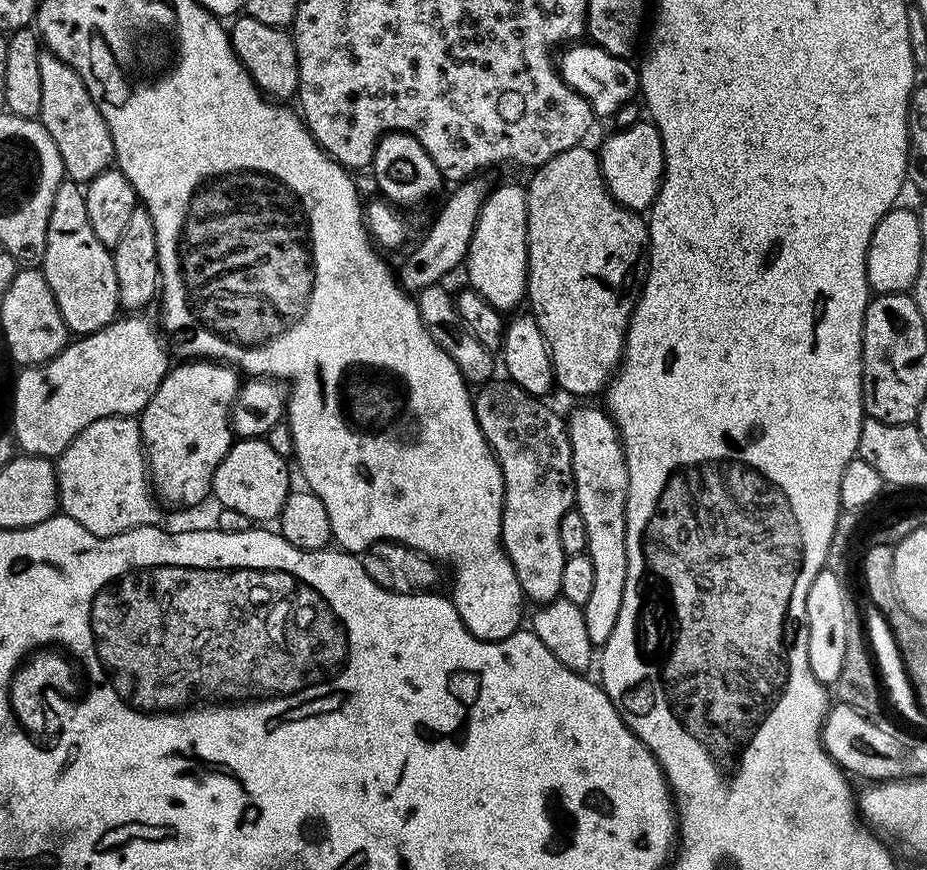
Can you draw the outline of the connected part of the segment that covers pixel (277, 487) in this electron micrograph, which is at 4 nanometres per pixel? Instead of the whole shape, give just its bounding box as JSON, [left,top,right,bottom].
[211,438,290,522]

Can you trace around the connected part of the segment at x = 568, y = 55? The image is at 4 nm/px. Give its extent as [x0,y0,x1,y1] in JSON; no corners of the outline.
[558,42,640,118]

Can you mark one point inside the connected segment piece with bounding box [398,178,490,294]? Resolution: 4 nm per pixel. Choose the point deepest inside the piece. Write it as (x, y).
(445, 246)

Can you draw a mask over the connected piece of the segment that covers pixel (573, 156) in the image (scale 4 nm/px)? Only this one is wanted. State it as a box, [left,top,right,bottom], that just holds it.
[526,146,648,396]

